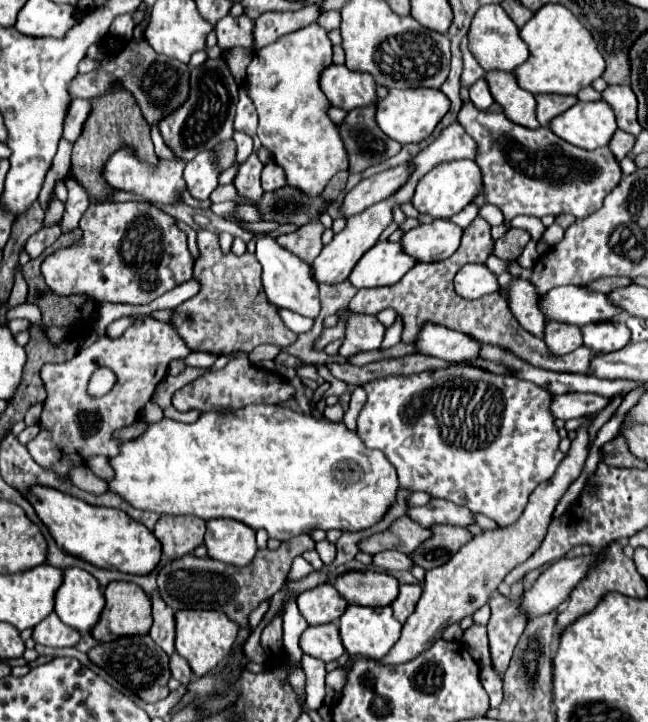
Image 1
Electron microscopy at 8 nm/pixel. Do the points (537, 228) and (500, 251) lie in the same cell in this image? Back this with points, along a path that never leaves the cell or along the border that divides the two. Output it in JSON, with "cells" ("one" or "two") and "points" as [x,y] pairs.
{"cells":"two","points":[[511,227],[526,230],[532,237],[532,240]]}

